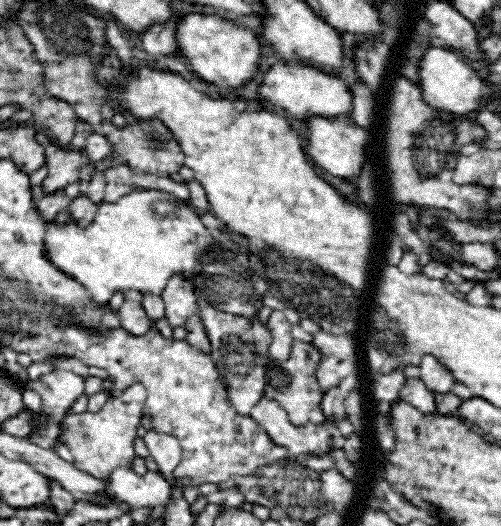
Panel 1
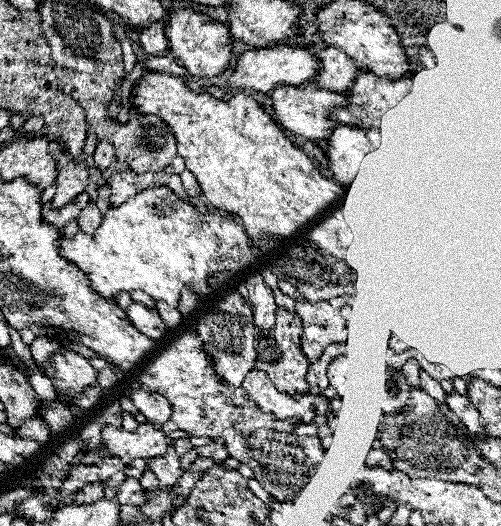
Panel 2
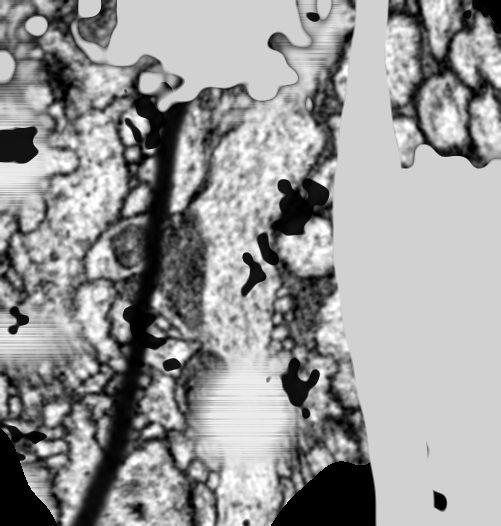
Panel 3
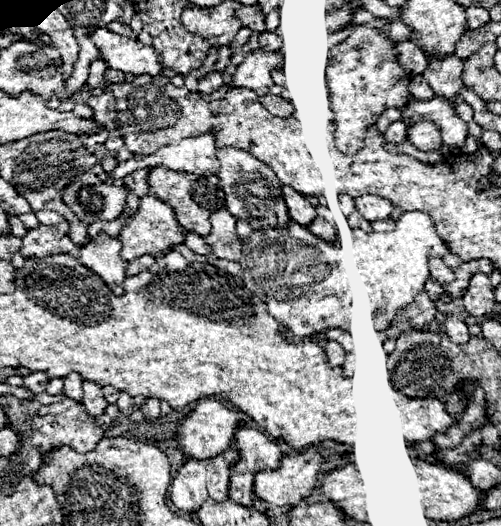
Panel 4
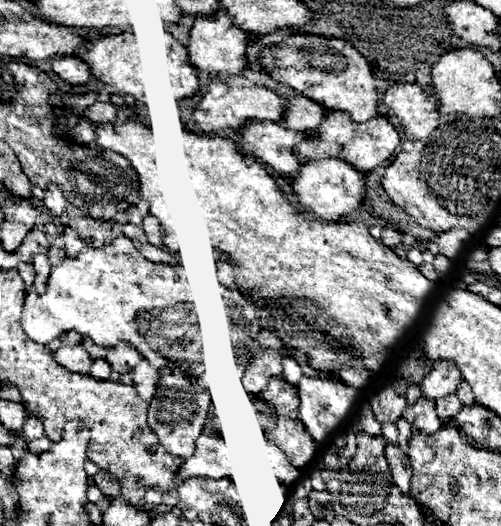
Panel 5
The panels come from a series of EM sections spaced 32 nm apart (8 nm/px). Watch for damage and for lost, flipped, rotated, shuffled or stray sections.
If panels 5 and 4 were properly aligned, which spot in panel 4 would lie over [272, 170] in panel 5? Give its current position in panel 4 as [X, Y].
[257, 428]

